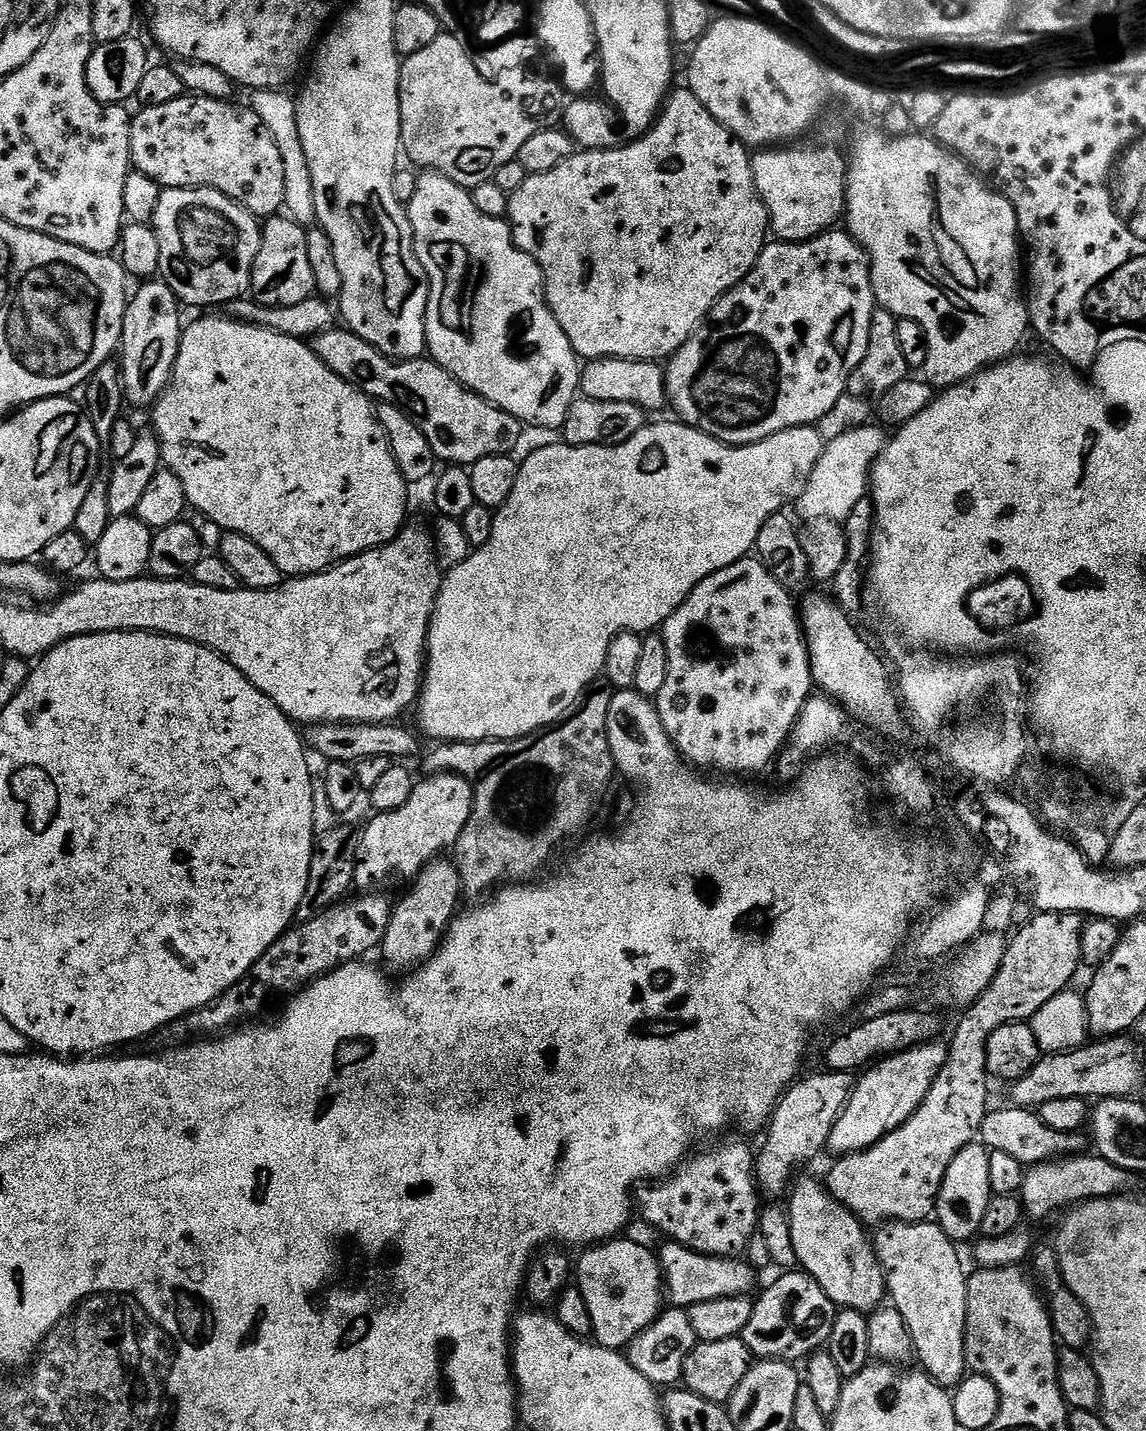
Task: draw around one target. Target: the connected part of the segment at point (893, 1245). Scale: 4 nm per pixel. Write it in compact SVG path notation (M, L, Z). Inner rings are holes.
M893 1222L877 1227L875 1232L874 1247L886 1273L886 1292L891 1307L902 1314L906 1330L910 1330L912 1351L915 1359L920 1359L919 1367L938 1386L956 1389L968 1372L964 1341L968 1276L956 1249L959 1247L935 1222Z

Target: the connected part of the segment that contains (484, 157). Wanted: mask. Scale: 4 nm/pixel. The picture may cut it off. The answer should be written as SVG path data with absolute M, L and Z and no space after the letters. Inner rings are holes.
M441 34L418 54L403 57L400 66L400 142L403 155L420 170L437 172L450 182L469 190L492 180L506 162L516 159L518 150L536 133L536 124L524 112L512 112L488 84L476 76L477 61L456 36Z

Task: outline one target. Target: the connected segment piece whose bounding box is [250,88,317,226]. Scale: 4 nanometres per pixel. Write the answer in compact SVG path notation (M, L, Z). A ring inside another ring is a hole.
M261 88L251 93L250 107L258 118L262 118L262 126L270 130L270 138L278 146L278 154L282 154L282 166L286 169L286 198L283 211L296 223L312 226L317 223L314 206L314 182L310 178L310 166L306 166L306 154L302 150L302 138L298 138L298 118L296 117L295 99L284 90Z

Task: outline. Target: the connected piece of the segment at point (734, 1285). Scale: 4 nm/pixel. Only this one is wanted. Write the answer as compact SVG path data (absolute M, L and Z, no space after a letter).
M664 1242L658 1248L658 1255L660 1271L664 1273L666 1300L673 1308L687 1310L715 1300L733 1300L739 1296L748 1298L757 1291L758 1272L747 1259L736 1256L707 1256L705 1252L695 1252L692 1248L675 1242Z

